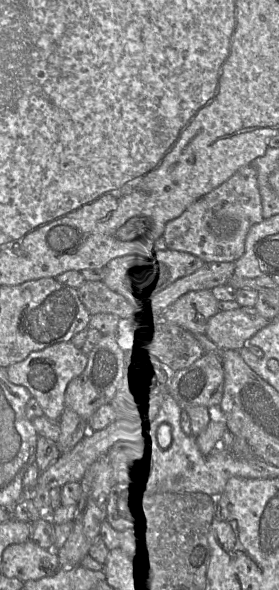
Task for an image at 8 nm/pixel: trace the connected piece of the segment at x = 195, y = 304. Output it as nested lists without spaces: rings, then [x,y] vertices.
[[[211,290],[191,291],[181,296],[164,314],[165,322],[192,335],[205,335],[207,323],[219,312]]]

